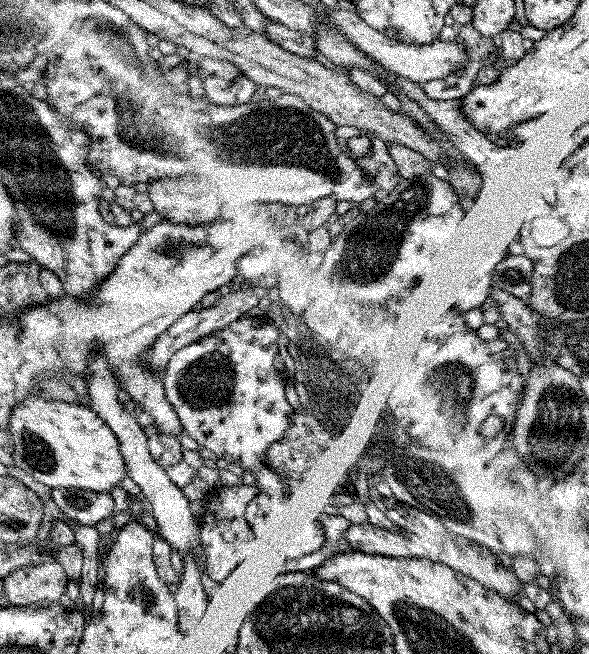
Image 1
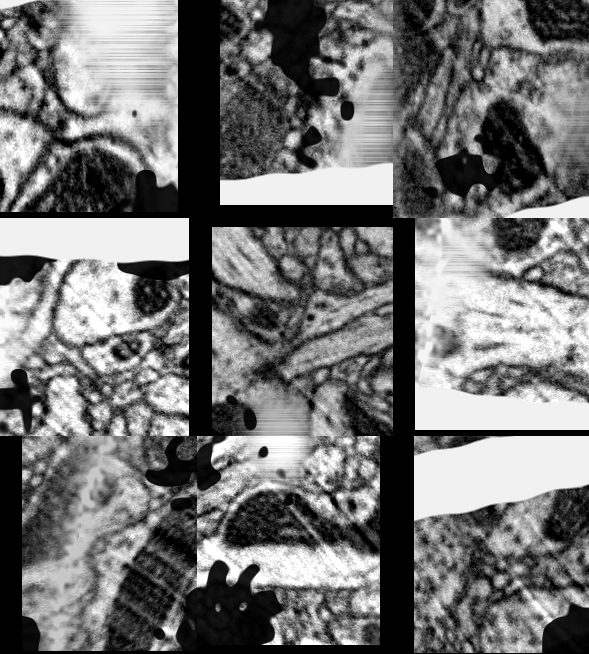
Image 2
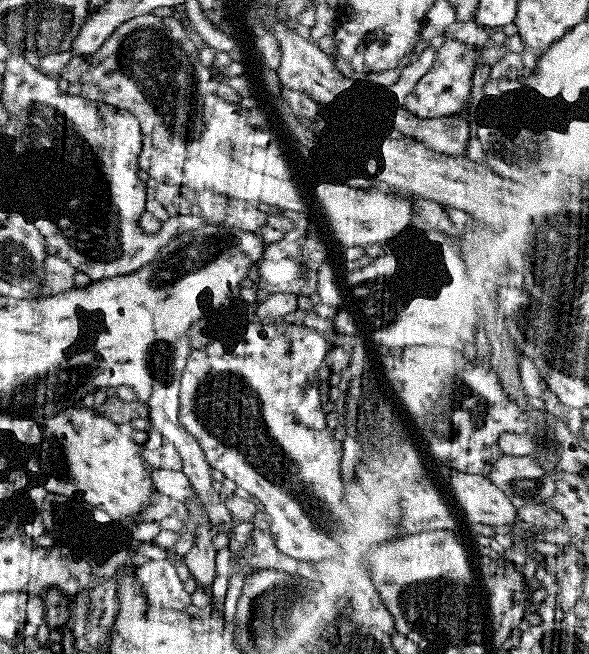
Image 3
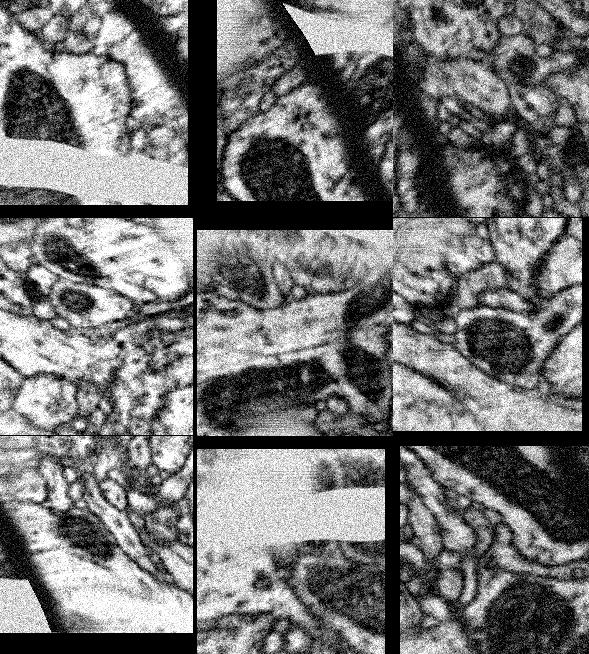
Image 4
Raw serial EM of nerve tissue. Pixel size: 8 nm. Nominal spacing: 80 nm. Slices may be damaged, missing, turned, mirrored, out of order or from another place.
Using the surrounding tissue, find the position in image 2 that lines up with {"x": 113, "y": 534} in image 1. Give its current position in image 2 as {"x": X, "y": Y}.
{"x": 85, "y": 382}

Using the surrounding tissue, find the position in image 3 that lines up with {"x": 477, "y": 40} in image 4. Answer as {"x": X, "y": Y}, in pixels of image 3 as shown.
{"x": 484, "y": 458}

